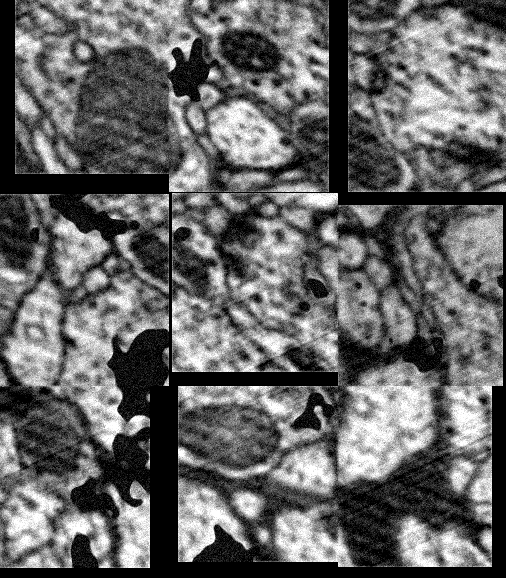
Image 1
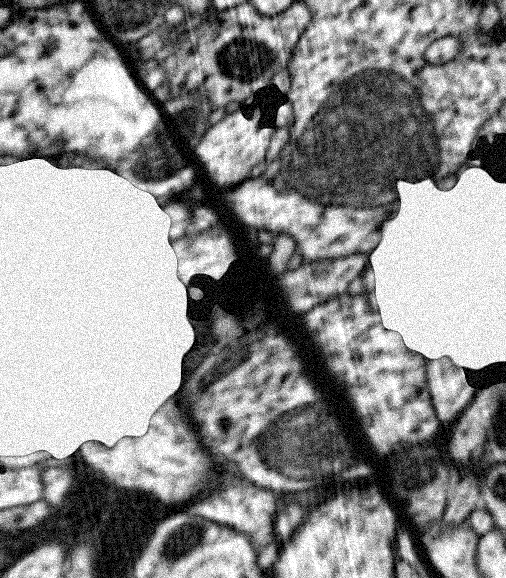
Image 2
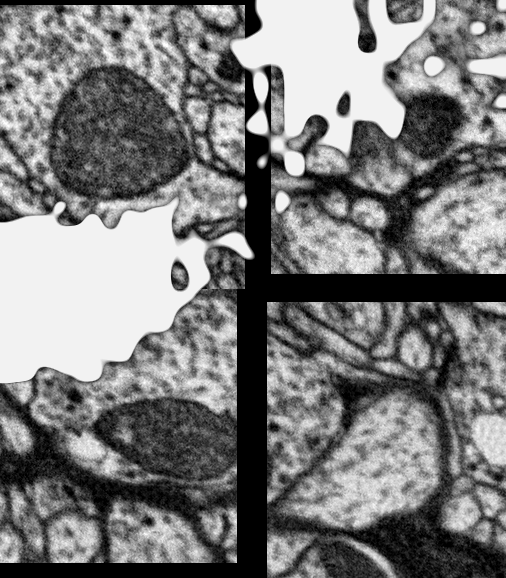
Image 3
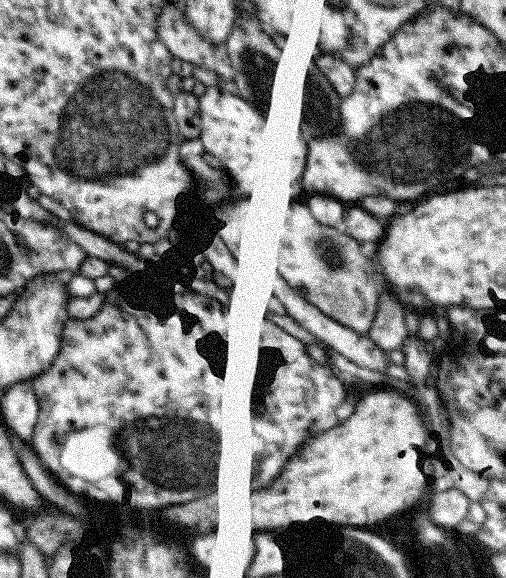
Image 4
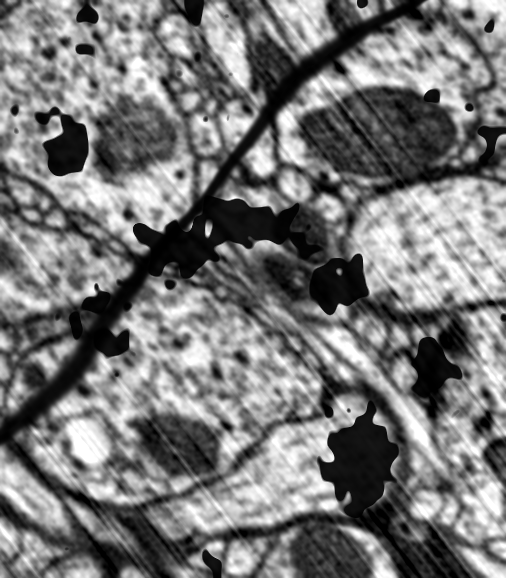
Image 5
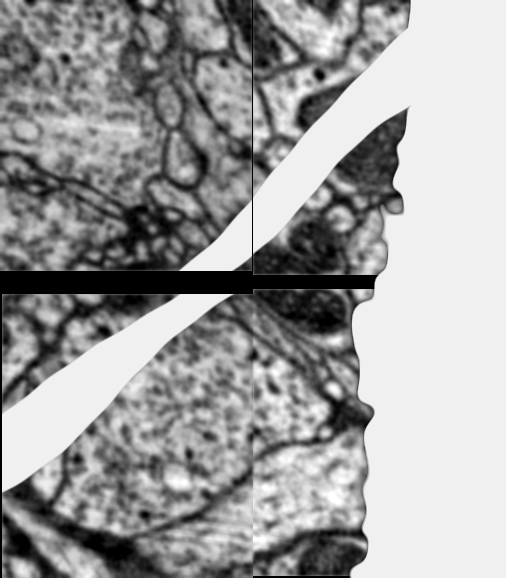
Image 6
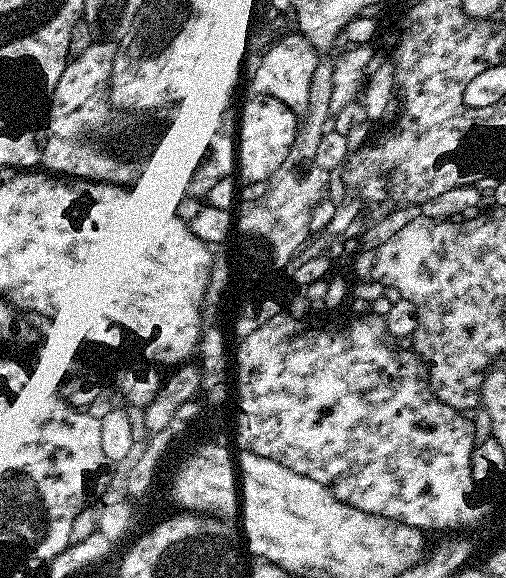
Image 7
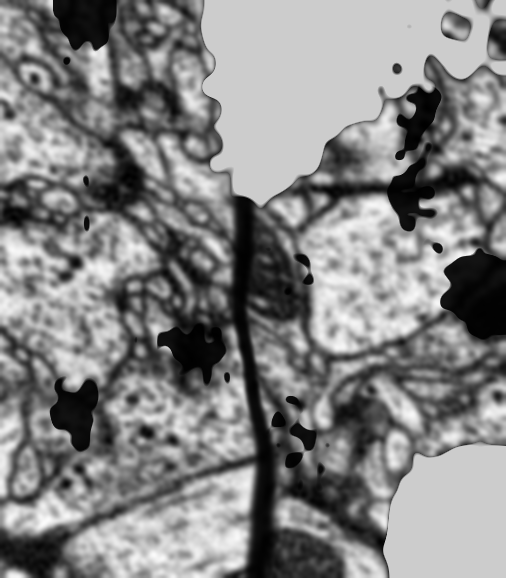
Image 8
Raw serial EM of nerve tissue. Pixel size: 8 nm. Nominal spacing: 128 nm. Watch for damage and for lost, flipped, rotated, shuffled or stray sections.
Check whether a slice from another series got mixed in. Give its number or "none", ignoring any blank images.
none

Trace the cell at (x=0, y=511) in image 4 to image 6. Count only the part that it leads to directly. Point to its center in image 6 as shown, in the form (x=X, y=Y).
(x=27, y=577)

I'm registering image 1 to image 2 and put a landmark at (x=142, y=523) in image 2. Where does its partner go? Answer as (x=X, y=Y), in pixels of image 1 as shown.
(x=359, y=519)

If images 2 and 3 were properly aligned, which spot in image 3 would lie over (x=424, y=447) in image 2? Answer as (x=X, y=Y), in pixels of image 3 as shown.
(x=45, y=419)

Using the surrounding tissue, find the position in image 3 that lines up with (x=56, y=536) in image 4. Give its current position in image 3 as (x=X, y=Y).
(x=50, y=521)

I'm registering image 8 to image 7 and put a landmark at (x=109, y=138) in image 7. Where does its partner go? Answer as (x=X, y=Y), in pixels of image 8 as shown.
(x=376, y=146)

